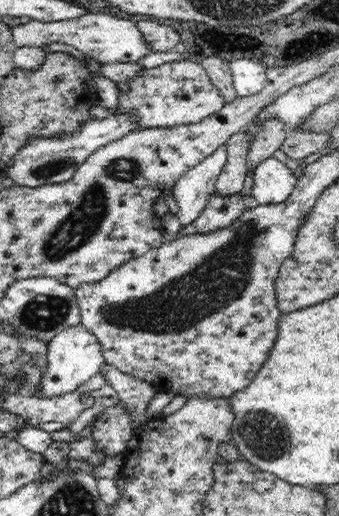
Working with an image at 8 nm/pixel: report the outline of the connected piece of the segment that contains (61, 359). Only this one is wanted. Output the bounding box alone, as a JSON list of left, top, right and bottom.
[38,323,105,398]

